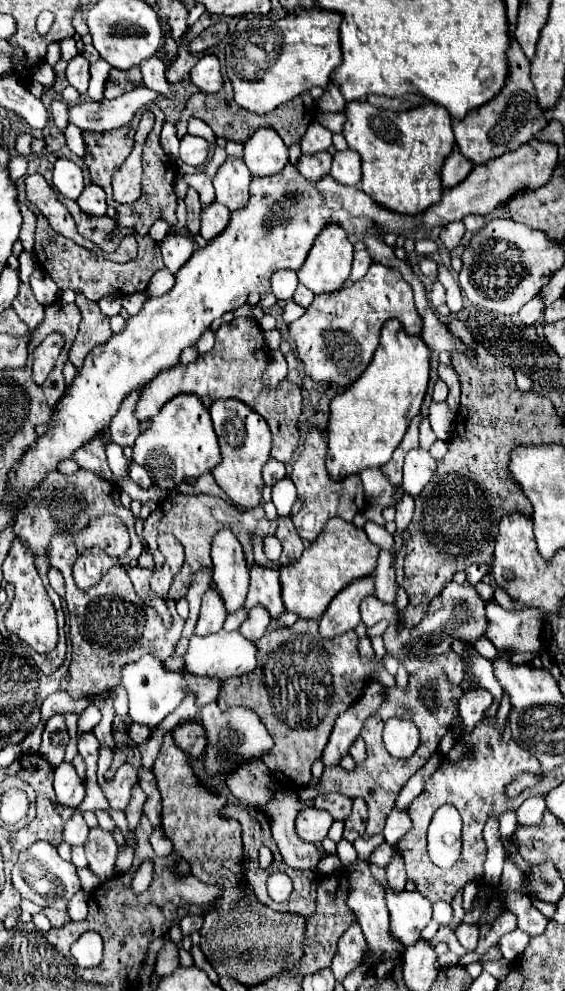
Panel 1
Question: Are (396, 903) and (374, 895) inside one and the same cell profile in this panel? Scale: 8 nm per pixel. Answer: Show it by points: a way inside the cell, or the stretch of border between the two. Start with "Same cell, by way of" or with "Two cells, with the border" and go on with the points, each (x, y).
Two cells, with the border (369, 864), (375, 880), (385, 889), (387, 911), (389, 911), (390, 915), (389, 929), (391, 935), (393, 939), (398, 939), (399, 943), (402, 943)

